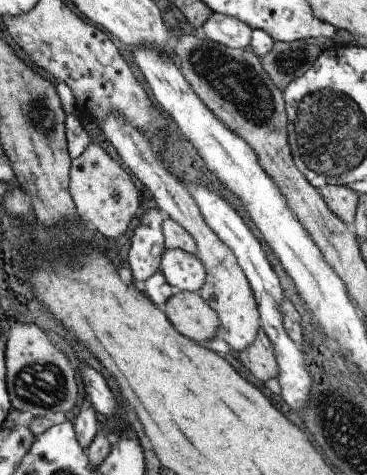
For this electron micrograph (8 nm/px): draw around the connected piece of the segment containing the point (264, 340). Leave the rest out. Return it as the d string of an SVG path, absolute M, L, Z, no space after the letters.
M262 327L259 328L255 342L249 344L247 348L243 348L239 356L243 365L261 382L267 382L269 378L277 377L279 374L279 364L275 358L273 344Z

